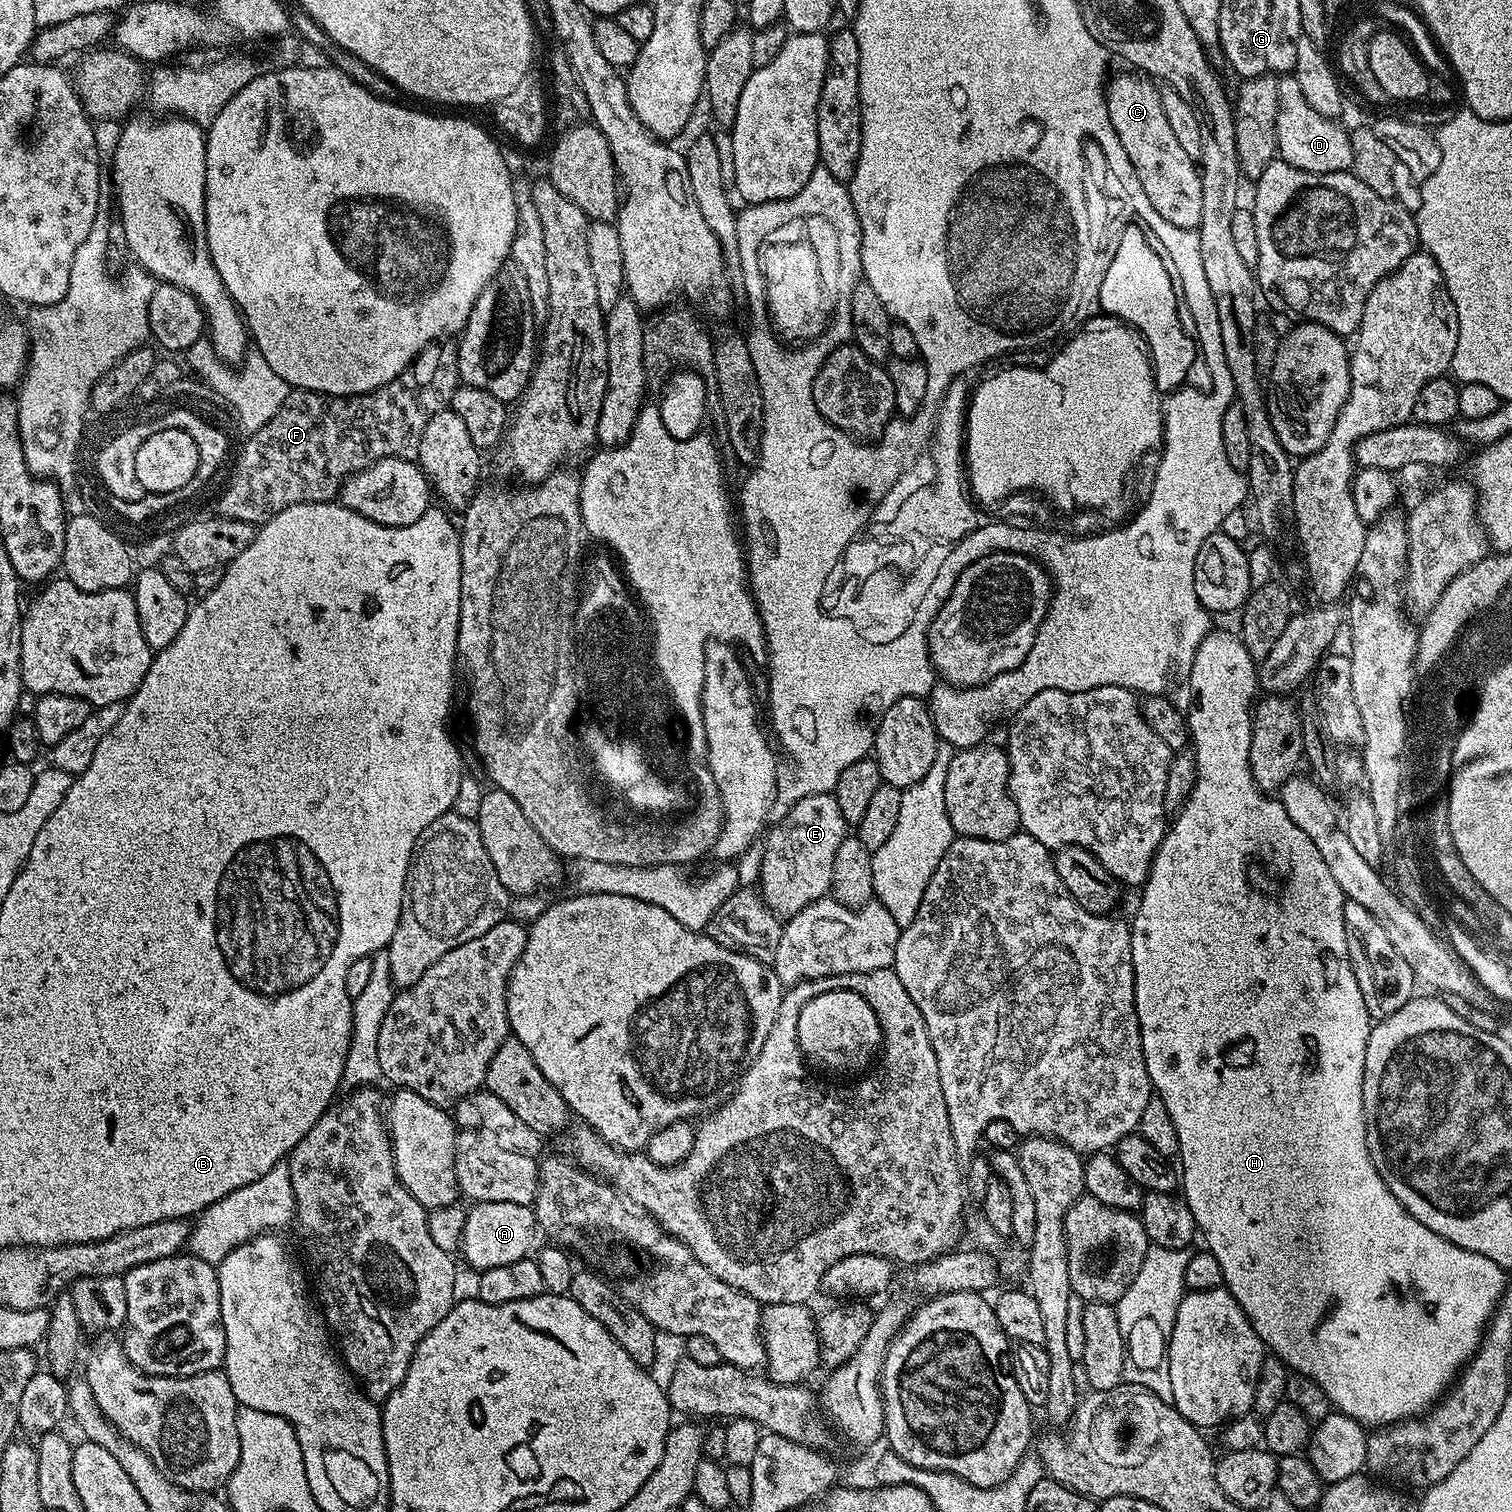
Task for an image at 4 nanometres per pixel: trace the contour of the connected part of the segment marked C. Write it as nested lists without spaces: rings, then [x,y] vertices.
[[[1113,75],[1106,84],[1108,113],[1114,134],[1118,134],[1118,142],[1122,142],[1130,162],[1134,162],[1138,182],[1142,182],[1142,190],[1146,190],[1146,198],[1150,198],[1154,210],[1158,210],[1158,214],[1173,226],[1199,229],[1202,222],[1202,182],[1197,161],[1182,150],[1168,125],[1166,113],[1162,110],[1160,88],[1143,75],[1132,75],[1136,76]]]

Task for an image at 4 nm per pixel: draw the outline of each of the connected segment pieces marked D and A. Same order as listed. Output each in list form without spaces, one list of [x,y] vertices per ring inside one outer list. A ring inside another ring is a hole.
[[[1284,74],[1278,79],[1278,120],[1276,122],[1276,150],[1279,159],[1285,160],[1290,166],[1307,172],[1326,174],[1327,172],[1347,172],[1352,166],[1352,147],[1350,132],[1346,127],[1336,124],[1333,117],[1318,114],[1306,98],[1302,98],[1302,90],[1298,86],[1298,78],[1294,74]]]
[[[478,1202],[468,1211],[461,1253],[466,1258],[465,1263],[479,1272],[494,1269],[496,1266],[509,1265],[525,1259],[533,1251],[536,1232],[538,1233],[536,1214],[531,1205],[512,1202]]]

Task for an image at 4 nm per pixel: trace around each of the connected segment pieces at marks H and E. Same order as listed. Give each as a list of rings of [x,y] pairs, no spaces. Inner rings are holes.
[[[1213,630],[1209,632],[1208,637],[1198,646],[1198,650],[1194,654],[1194,662],[1186,677],[1186,683],[1188,683],[1188,692],[1192,695],[1192,705],[1186,708],[1186,716],[1189,721],[1196,720],[1194,749],[1196,751],[1197,778],[1193,789],[1190,790],[1188,800],[1181,806],[1180,811],[1175,814],[1172,820],[1174,821],[1173,824],[1171,821],[1167,825],[1162,842],[1152,856],[1150,874],[1142,885],[1144,893],[1140,896],[1140,905],[1136,908],[1136,917],[1130,920],[1132,961],[1134,962],[1134,1002],[1136,1003],[1136,1013],[1138,1014],[1140,1037],[1142,1038],[1142,1054],[1146,1062],[1146,1074],[1152,1083],[1153,1093],[1158,1094],[1162,1102],[1165,1103],[1166,1111],[1170,1114],[1174,1129],[1177,1130],[1178,1146],[1180,1147],[1178,1153],[1180,1164],[1178,1163],[1178,1168],[1182,1173],[1182,1198],[1190,1206],[1190,1214],[1194,1214],[1194,1222],[1199,1235],[1202,1240],[1204,1236],[1205,1242],[1208,1243],[1205,1244],[1207,1251],[1212,1252],[1221,1266],[1223,1287],[1227,1288],[1228,1293],[1238,1302],[1238,1306],[1242,1306],[1250,1326],[1254,1326],[1254,1330],[1261,1342],[1264,1343],[1265,1349],[1271,1355],[1277,1356],[1284,1361],[1293,1373],[1309,1376],[1314,1382],[1318,1382],[1318,1386],[1322,1386],[1322,1390],[1326,1390],[1326,1398],[1330,1398],[1333,1409],[1339,1410],[1344,1416],[1354,1418],[1360,1424],[1363,1424],[1365,1429],[1386,1428],[1389,1424],[1396,1424],[1400,1420],[1411,1420],[1424,1415],[1452,1387],[1464,1365],[1476,1355],[1477,1350],[1480,1348],[1480,1339],[1484,1337],[1484,1329],[1488,1327],[1488,1320],[1495,1312],[1496,1304],[1504,1293],[1506,1287],[1504,1276],[1506,1276],[1506,1272],[1505,1269],[1498,1266],[1498,1262],[1490,1262],[1490,1258],[1486,1258],[1474,1250],[1462,1250],[1458,1246],[1454,1246],[1454,1242],[1442,1238],[1442,1234],[1434,1234],[1434,1230],[1430,1230],[1430,1226],[1422,1226],[1422,1222],[1418,1222],[1418,1218],[1411,1216],[1402,1206],[1402,1202],[1398,1202],[1398,1198],[1394,1198],[1394,1194],[1386,1186],[1386,1182],[1382,1182],[1382,1174],[1378,1174],[1378,1170],[1370,1158],[1368,1139],[1366,1138],[1366,1114],[1364,1113],[1364,1103],[1362,1102],[1362,1082],[1364,1081],[1364,1067],[1366,1066],[1366,1042],[1372,1033],[1374,1021],[1368,1015],[1366,1002],[1362,1002],[1362,990],[1358,990],[1358,978],[1354,978],[1350,954],[1346,950],[1346,926],[1344,925],[1344,902],[1346,897],[1342,890],[1339,889],[1338,883],[1334,882],[1329,867],[1322,862],[1322,857],[1318,854],[1318,849],[1314,846],[1314,843],[1310,842],[1310,838],[1290,820],[1289,814],[1283,808],[1279,799],[1261,792],[1252,778],[1248,759],[1250,758],[1250,738],[1252,737],[1252,714],[1254,708],[1252,695],[1258,692],[1258,676],[1254,671],[1253,658],[1246,650],[1244,643],[1240,641],[1239,635],[1235,631],[1219,632],[1219,630]]]
[[[830,792],[802,798],[785,816],[767,829],[762,840],[764,857],[760,867],[758,891],[766,906],[781,918],[798,914],[810,902],[823,900],[831,893],[834,874],[834,850],[842,846],[846,825]],[[768,836],[768,837],[767,837]]]

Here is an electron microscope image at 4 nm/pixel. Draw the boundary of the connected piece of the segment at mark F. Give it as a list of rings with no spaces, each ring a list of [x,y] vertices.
[[[445,338],[420,351],[412,359],[412,365],[402,370],[398,378],[372,392],[364,392],[361,396],[327,396],[325,392],[289,391],[278,414],[274,414],[266,426],[247,437],[248,441],[236,460],[232,481],[220,496],[219,515],[259,526],[274,514],[295,504],[326,504],[335,501],[339,497],[340,487],[349,476],[387,456],[419,461],[422,430],[426,430],[434,414],[445,411],[451,405],[454,390],[461,383],[457,345]]]

